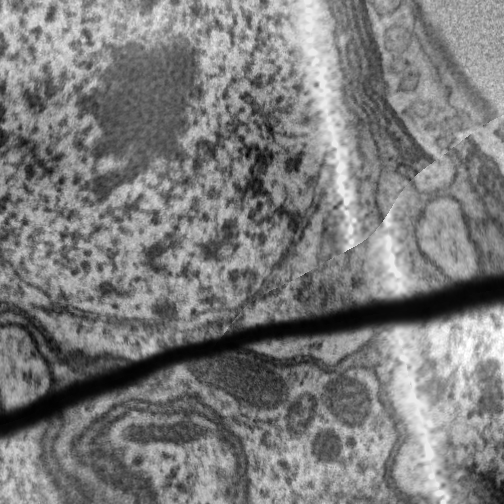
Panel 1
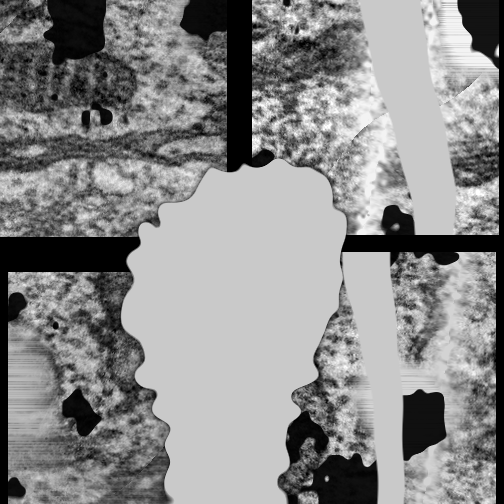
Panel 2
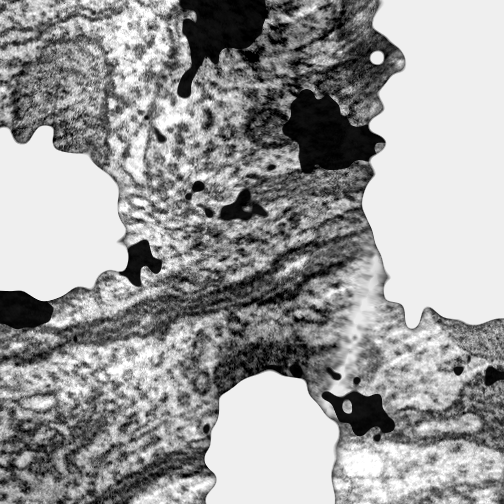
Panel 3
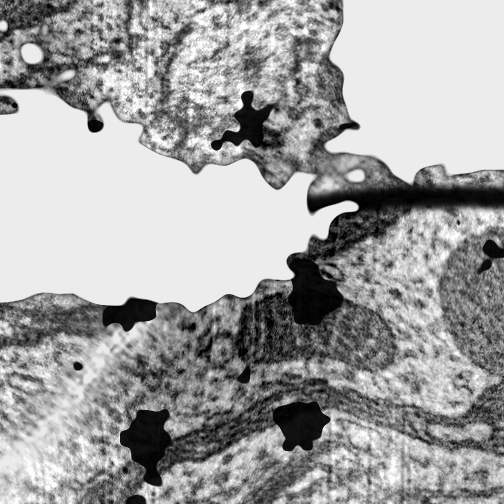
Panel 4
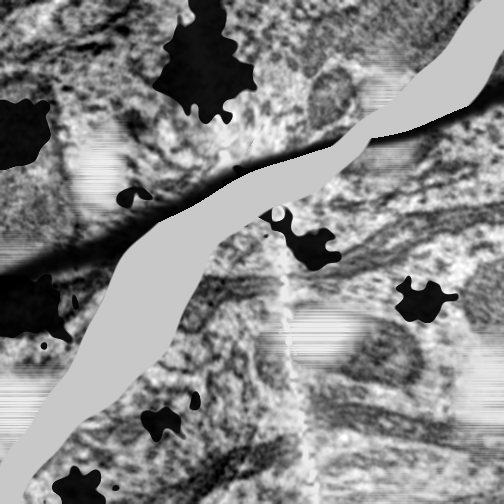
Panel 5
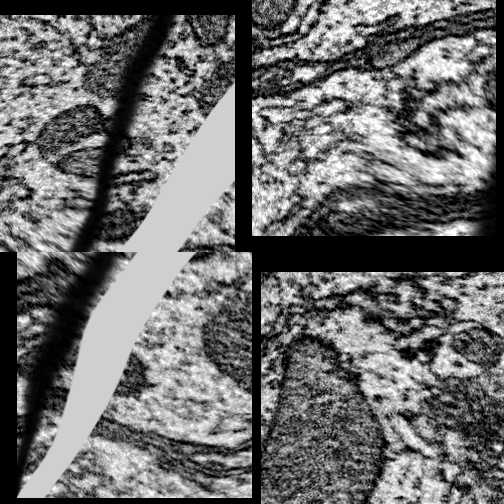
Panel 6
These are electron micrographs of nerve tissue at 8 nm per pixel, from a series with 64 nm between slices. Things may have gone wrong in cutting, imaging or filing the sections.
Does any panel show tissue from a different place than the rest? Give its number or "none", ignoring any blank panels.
1

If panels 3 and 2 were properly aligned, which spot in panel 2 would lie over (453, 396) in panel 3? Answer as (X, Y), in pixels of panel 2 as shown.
(205, 120)

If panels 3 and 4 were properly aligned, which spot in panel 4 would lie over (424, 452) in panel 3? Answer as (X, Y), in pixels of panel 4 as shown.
(428, 453)

